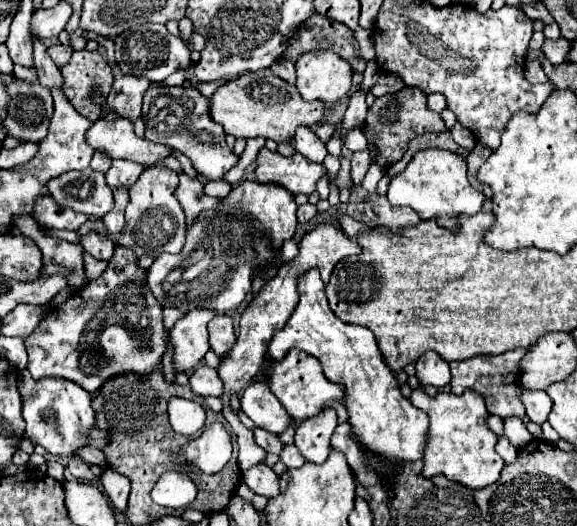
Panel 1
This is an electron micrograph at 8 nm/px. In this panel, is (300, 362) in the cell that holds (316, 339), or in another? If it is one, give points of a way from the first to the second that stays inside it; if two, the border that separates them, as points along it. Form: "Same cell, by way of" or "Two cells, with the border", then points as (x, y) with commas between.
Two cells, with the border (271, 360), (281, 361), (290, 349), (299, 349), (315, 357), (319, 361), (324, 375), (330, 381), (344, 386), (344, 396), (339, 401)

